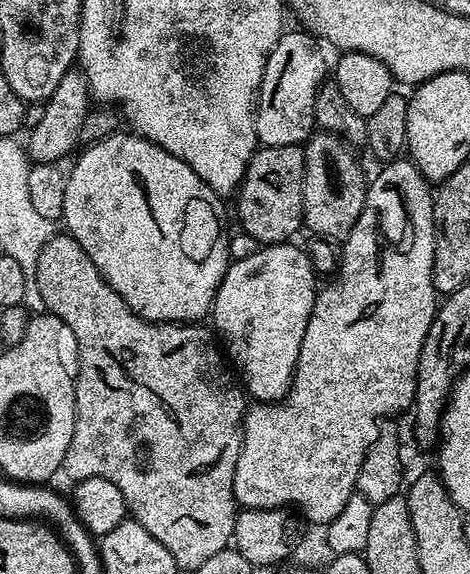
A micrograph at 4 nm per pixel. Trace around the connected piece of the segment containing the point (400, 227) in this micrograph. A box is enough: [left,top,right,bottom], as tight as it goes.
[233,159,437,527]

